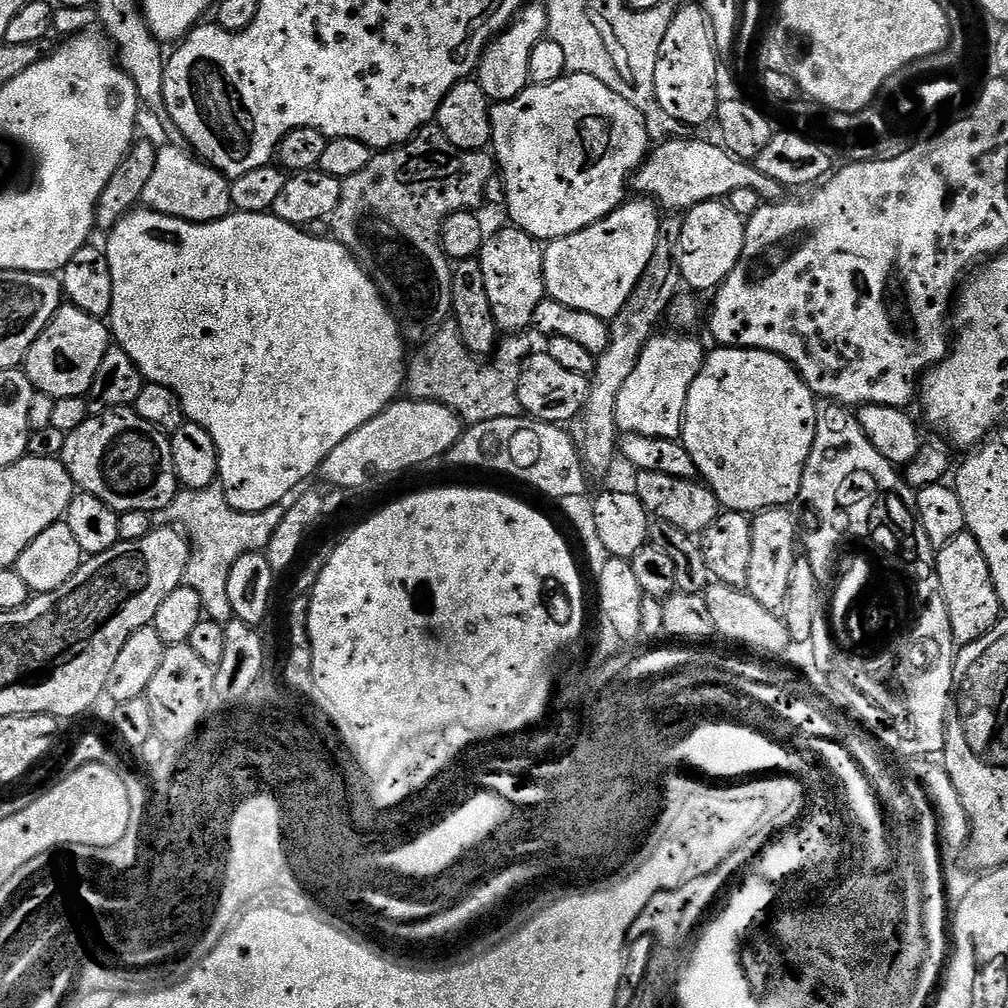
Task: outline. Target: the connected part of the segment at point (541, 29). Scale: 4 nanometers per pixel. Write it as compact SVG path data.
M525 3L516 19L493 39L484 49L484 56L480 59L478 82L487 94L489 101L499 102L518 98L530 87L530 54L538 42L545 39L548 30L548 9L543 3Z

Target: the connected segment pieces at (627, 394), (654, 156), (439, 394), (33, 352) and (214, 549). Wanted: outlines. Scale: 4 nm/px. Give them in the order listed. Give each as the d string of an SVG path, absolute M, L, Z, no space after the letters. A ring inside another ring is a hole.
M671 331L665 336L654 334L648 339L630 378L626 378L618 394L616 426L621 433L632 432L635 436L646 438L681 439L690 386L694 386L694 378L698 378L704 365L706 348L692 334Z
M668 140L665 144L658 145L657 148L655 145L635 173L635 191L637 188L640 194L651 198L664 210L667 208L687 210L707 200L726 198L734 190L754 190L764 202L776 202L781 199L782 185L774 182L774 178L766 178L766 174L759 172L749 161L740 160L737 156L732 155L727 148L719 143L716 144L707 144L704 140Z
M455 319L445 320L430 337L428 357L424 364L407 365L407 395L414 400L445 404L468 426L488 419L519 417L524 407L522 402L518 402L518 378L522 374L522 366L532 357L534 345L528 334L516 334L505 340L508 341L505 344L503 341L495 359L485 362L473 356L465 346Z
M64 306L48 323L47 330L36 339L34 346L30 346L22 370L37 393L51 396L55 401L75 396L87 397L109 347L110 328L101 317L86 314L80 308Z
M213 486L177 492L174 502L166 512L180 520L179 527L190 541L188 569L184 575L187 587L193 588L198 598L202 598L207 619L227 624L233 619L228 583L234 564L238 562L238 558L267 547L283 520L285 509L277 506L267 508L264 512L236 512L226 502L223 491Z

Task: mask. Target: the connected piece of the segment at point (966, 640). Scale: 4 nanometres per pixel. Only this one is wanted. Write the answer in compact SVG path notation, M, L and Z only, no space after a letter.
M966 530L958 534L954 542L946 542L946 546L942 546L935 555L939 592L944 596L946 610L949 611L949 630L957 645L970 646L992 631L1002 616L1000 599L992 581L990 566L986 562L986 554L982 554L978 538Z

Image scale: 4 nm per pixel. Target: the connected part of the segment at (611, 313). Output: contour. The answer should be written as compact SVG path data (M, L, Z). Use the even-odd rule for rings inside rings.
M640 198L637 204L622 204L606 218L595 220L586 230L578 230L578 234L551 241L544 248L545 293L562 302L562 306L570 306L570 310L586 310L586 314L612 321L622 306L626 306L630 294L634 294L634 286L638 286L646 266L650 266L650 258L654 258L654 250L662 239L660 215L661 209L651 199Z

